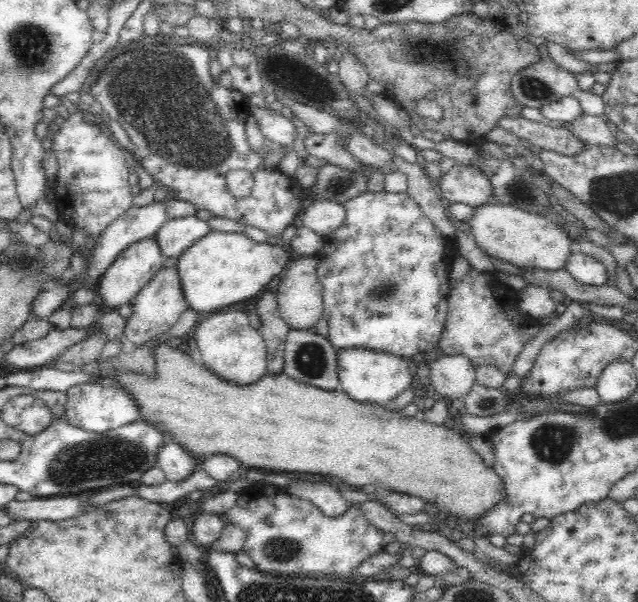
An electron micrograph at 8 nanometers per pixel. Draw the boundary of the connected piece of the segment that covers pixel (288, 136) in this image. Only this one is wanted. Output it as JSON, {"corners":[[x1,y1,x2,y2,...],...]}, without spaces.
{"corners":[[258,107,260,112,253,112,262,136,274,147,292,149,294,125,290,123,290,116,285,112,271,110,268,107]]}

